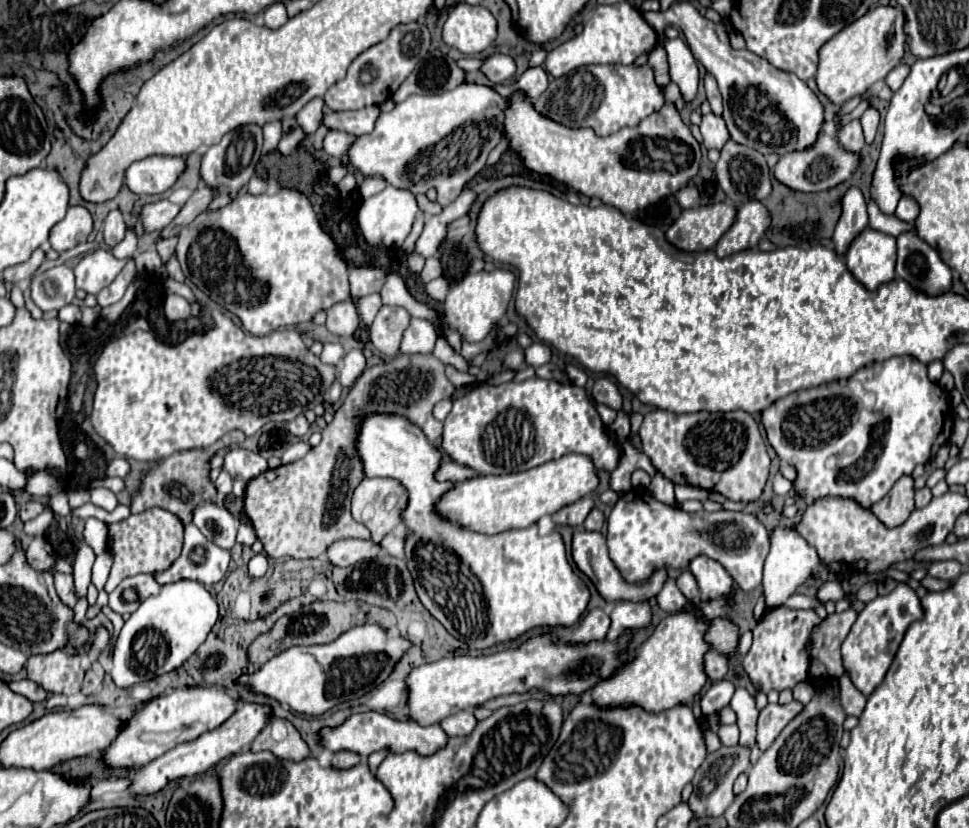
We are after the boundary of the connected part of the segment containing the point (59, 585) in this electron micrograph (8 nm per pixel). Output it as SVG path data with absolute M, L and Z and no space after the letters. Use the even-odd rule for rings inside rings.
M55 572L53 574L55 578L55 590L59 592L59 598L65 606L75 606L77 604L77 598L75 598L75 592L73 592L73 576L71 574L61 574L61 572Z

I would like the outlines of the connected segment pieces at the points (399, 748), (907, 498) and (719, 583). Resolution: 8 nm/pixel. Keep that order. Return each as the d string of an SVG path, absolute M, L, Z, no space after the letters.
M365 712L365 714L355 714L351 718L347 718L341 726L331 728L331 730L323 730L321 732L321 740L323 746L337 752L337 750L353 750L361 756L369 756L371 752L377 750L389 750L389 752L407 752L413 750L421 756L431 756L437 750L441 750L443 746L447 746L447 734L443 732L443 728L439 724L431 724L431 726L419 726L411 720L407 722L397 722L385 714L379 712Z
M903 476L899 478L899 482L895 482L895 486L889 490L889 494L879 500L875 506L871 506L873 514L889 528L895 528L899 524L903 524L909 514L913 512L913 478L911 476Z
M697 556L695 560L691 560L689 570L697 578L697 584L701 588L701 600L715 600L721 596L727 596L727 602L733 600L735 582L719 562L707 556Z

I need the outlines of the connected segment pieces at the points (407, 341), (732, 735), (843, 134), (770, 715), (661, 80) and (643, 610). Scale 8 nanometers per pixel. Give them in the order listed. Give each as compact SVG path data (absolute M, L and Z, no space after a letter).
M413 320L403 334L401 352L403 354L431 354L437 340L437 332L427 320Z
M731 724L731 726L721 726L719 730L719 738L725 746L731 746L731 744L737 744L739 740L739 728L737 724Z
M851 120L849 124L841 126L837 130L837 138L839 142L843 144L845 150L851 150L851 152L859 152L863 146L865 146L865 140L863 140L863 130L861 130L861 122L859 120Z
M793 700L785 706L781 704L767 704L757 720L757 746L759 750L767 750L773 740L781 734L781 730L803 710L803 704Z
M657 46L651 54L649 54L649 60L647 64L655 70L655 82L661 90L665 90L671 82L669 78L669 64L667 64L667 52L663 46Z
M615 602L605 642L615 642L623 630L641 630L651 622L649 602Z

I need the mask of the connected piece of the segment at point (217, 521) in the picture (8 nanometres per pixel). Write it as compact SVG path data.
M203 502L195 508L193 524L219 548L223 550L233 548L239 528L239 518L235 518L227 508L211 502Z

